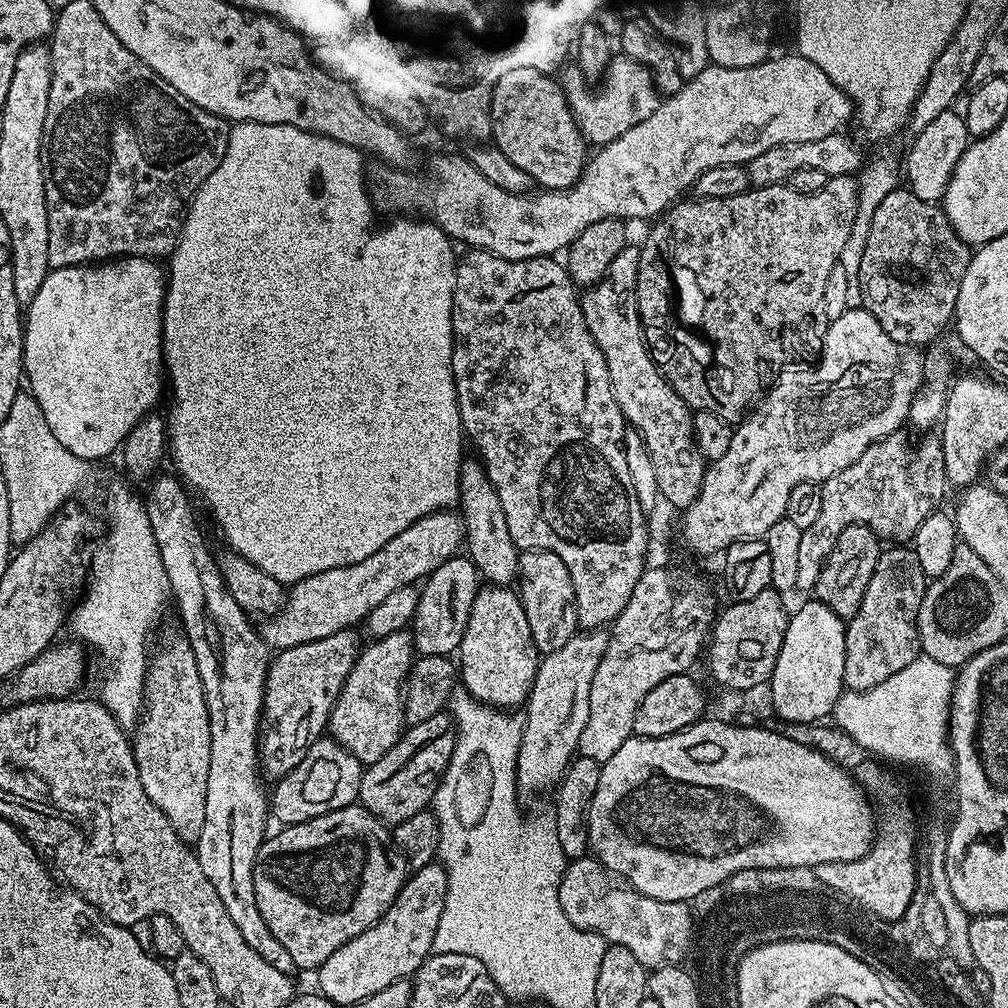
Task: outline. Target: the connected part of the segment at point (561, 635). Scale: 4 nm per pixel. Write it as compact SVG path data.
M530 548L521 551L518 562L518 595L522 602L522 610L526 610L526 622L530 622L530 634L534 634L534 646L542 654L559 650L570 642L572 636L577 635L580 623L578 622L578 606L574 596L574 578L570 578L570 570L566 570L566 562L558 558L550 550Z

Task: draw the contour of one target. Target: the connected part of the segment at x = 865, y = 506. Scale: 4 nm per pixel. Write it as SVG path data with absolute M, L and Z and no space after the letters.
M904 430L890 433L877 444L870 445L858 462L819 485L822 510L814 526L804 528L798 553L796 588L799 591L811 593L815 589L824 560L830 550L834 550L834 542L838 542L838 534L842 534L846 526L864 524L881 538L889 536L892 539L889 541L904 542L930 513L943 505L940 503L944 500L944 488L947 489L949 483L939 435L925 435L928 437L918 441L912 452L906 433Z

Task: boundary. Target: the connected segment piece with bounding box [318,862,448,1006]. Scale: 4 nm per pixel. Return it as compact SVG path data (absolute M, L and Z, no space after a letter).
M433 862L415 869L405 880L398 898L394 898L390 910L386 910L370 930L358 934L358 938L350 938L346 946L338 946L338 950L322 962L318 970L320 995L338 1006L350 1006L362 1002L362 998L370 998L370 994L378 994L378 990L386 990L386 986L409 979L433 955L434 930L438 930L438 921L442 919L447 889L443 864Z

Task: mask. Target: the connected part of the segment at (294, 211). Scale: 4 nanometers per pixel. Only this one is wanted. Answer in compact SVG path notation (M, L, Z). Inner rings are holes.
M236 126L231 129L230 142L226 146L224 160L218 162L214 174L202 182L199 192L192 197L190 214L184 217L184 233L176 244L176 250L166 268L166 311L164 314L164 351L166 353L166 380L176 391L176 409L167 413L166 420L174 426L174 452L176 448L177 473L184 472L182 480L189 489L200 488L204 500L216 511L216 520L224 527L224 536L229 540L231 551L244 560L254 562L266 574L277 577L284 586L291 586L305 576L318 574L321 568L350 566L353 560L366 558L374 550L382 550L392 536L397 536L402 528L422 519L429 512L441 511L442 506L452 506L458 500L458 466L466 458L466 437L464 427L458 422L456 411L456 387L450 375L450 305L454 302L456 289L456 266L458 255L450 245L450 237L441 232L436 224L388 224L384 232L368 232L372 220L368 217L368 188L360 184L361 153L349 144L337 144L336 140L325 136L306 134L297 128L279 126Z

